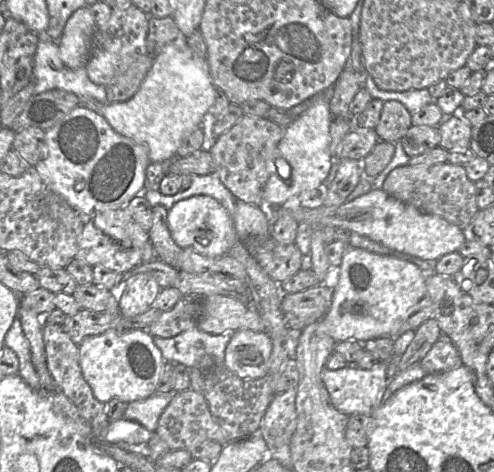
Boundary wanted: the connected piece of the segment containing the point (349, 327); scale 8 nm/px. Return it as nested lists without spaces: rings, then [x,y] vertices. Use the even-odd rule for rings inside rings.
[[[350,246],[347,249],[347,252],[345,253],[342,263],[339,267],[338,280],[337,280],[337,285],[334,289],[334,296],[333,296],[331,308],[329,312],[326,314],[326,316],[317,322],[318,332],[322,332],[324,334],[329,335],[336,342],[367,341],[371,339],[381,338],[381,337],[390,337],[390,335],[395,333],[400,328],[400,326],[405,322],[405,320],[409,315],[409,311],[418,302],[420,302],[426,296],[426,294],[427,294],[426,278],[424,276],[424,271],[422,271],[417,265],[394,257],[376,254],[361,248],[354,248]]]

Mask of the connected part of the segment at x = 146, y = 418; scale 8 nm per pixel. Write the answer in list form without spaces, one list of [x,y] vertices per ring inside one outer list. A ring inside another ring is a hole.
[[[175,391],[155,393],[152,396],[128,403],[124,417],[138,422],[149,431],[155,431],[159,417],[175,395]]]

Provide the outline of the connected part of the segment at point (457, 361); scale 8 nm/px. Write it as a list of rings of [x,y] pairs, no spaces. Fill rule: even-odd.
[[[448,337],[438,340],[420,364],[427,375],[446,372],[463,365],[457,348]]]

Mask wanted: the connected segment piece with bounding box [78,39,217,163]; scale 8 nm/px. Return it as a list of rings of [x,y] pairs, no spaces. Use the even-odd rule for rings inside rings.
[[[181,39],[178,43],[166,45],[154,58],[152,67],[139,90],[128,101],[111,104],[100,103],[88,96],[78,98],[79,104],[103,116],[118,134],[143,145],[147,149],[150,163],[157,163],[175,159],[181,141],[188,133],[201,126],[205,114],[215,102],[216,94],[217,88],[214,86],[207,59],[197,56],[186,44],[186,39]]]

